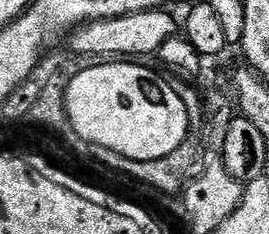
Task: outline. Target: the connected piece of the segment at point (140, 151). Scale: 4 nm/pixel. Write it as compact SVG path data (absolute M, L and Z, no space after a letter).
M132 64L98 65L78 73L68 85L67 116L71 127L84 142L104 146L134 162L156 161L178 149L191 134L190 114L185 98L170 83L165 83L156 70Z

